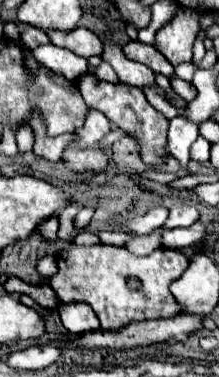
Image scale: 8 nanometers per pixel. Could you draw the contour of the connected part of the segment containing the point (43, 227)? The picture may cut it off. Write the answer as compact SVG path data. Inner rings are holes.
M51 217L51 219L47 219L47 223L41 223L41 225L37 227L37 233L39 233L45 241L49 241L51 245L55 245L55 241L57 241L57 227L59 227L57 217Z

